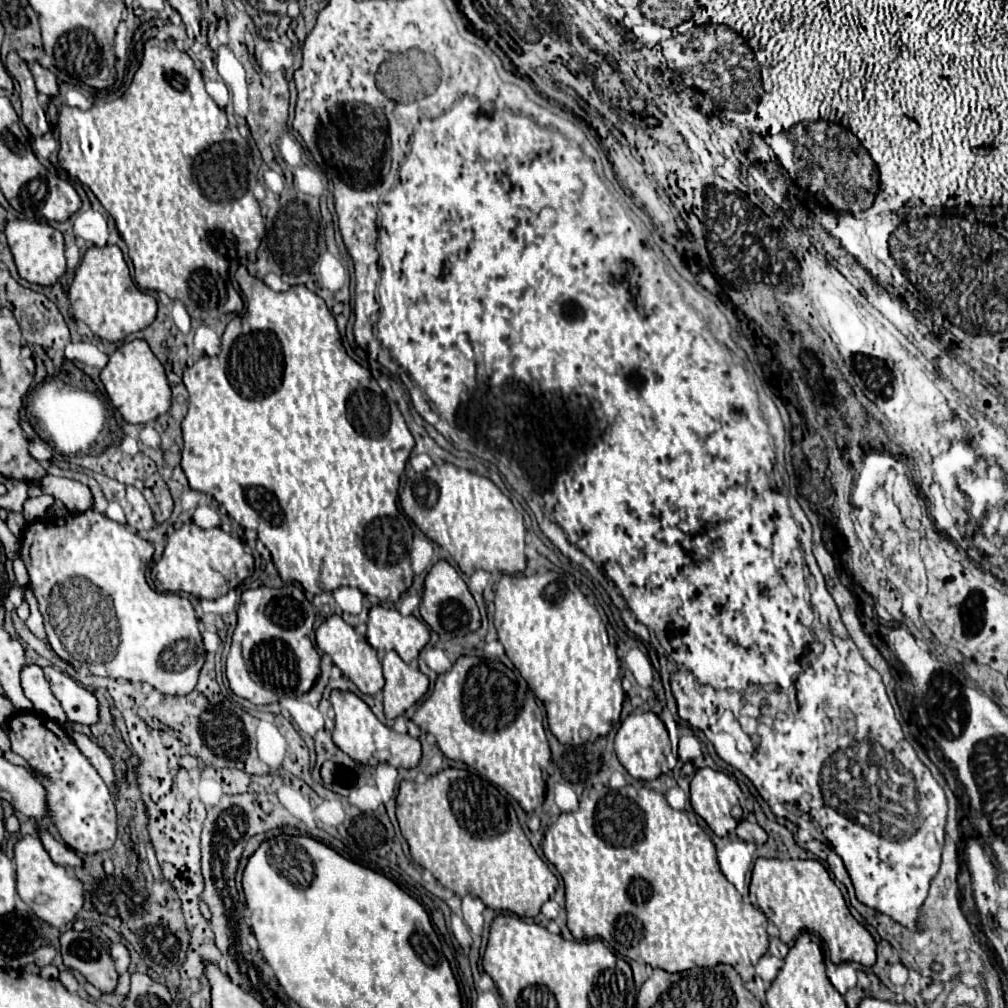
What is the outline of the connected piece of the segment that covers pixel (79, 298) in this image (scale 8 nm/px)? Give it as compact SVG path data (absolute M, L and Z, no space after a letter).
M91 246L85 252L79 268L75 270L69 300L73 318L83 320L95 336L109 342L119 342L129 334L147 328L157 316L157 300L133 284L119 246Z

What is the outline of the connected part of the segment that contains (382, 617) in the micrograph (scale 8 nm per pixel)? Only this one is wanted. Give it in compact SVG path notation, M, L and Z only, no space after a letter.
M373 606L369 610L369 620L367 620L367 640L375 650L395 650L405 662L411 662L429 642L430 630L425 622L421 622L415 616L401 616L397 610Z

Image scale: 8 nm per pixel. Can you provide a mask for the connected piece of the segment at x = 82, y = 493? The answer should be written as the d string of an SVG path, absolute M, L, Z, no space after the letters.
M47 474L41 480L41 489L44 494L60 499L71 514L80 514L93 505L90 489L75 480L55 478L55 476Z

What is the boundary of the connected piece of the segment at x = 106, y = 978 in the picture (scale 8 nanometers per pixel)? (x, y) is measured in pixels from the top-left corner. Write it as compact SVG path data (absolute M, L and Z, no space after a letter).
M67 930L61 934L61 954L65 966L79 970L95 988L105 994L115 992L119 974L103 936L97 936L91 930Z

